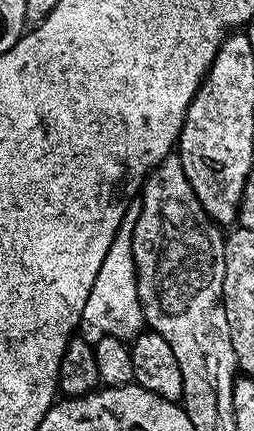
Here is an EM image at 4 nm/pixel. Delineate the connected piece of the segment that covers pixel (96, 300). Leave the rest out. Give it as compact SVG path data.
M130 207L126 215L121 219L118 227L118 235L114 235L114 241L118 241L118 251L112 253L106 251L106 259L102 259L102 267L98 270L98 276L94 278L94 287L90 287L90 299L86 299L86 311L82 311L79 332L85 341L95 343L103 337L119 337L131 339L145 328L144 312L138 299L138 287L136 286L136 264L132 254L132 239L134 223L140 214L139 208Z

